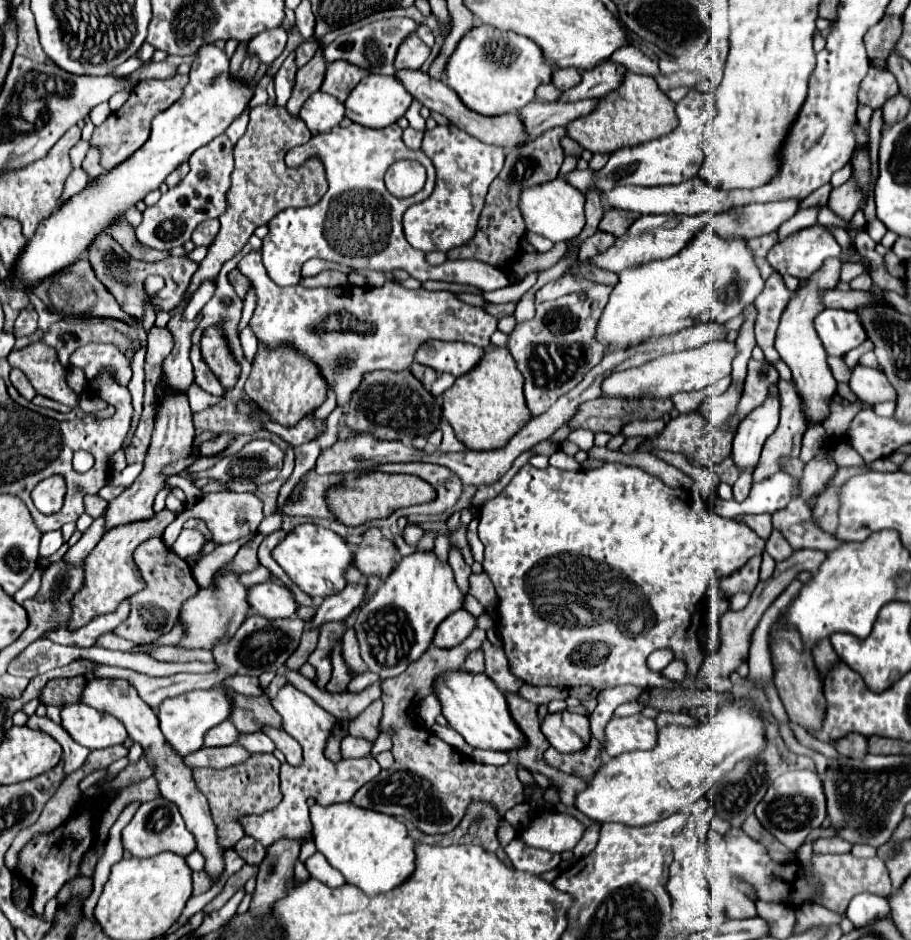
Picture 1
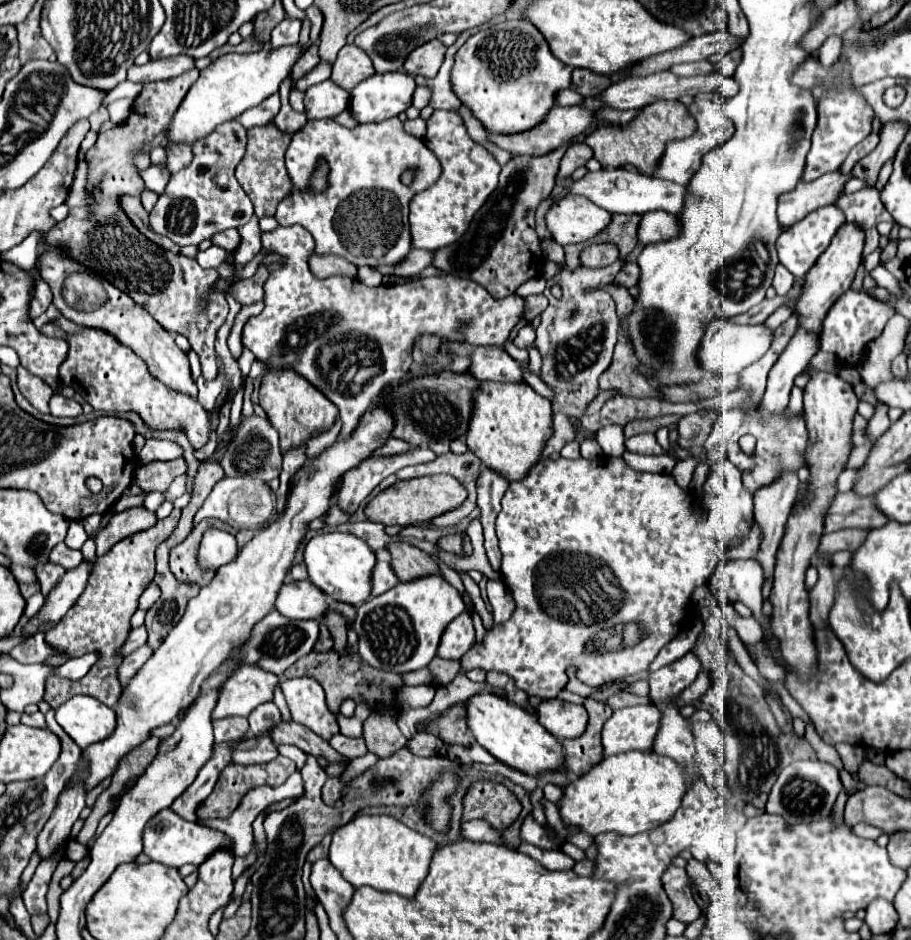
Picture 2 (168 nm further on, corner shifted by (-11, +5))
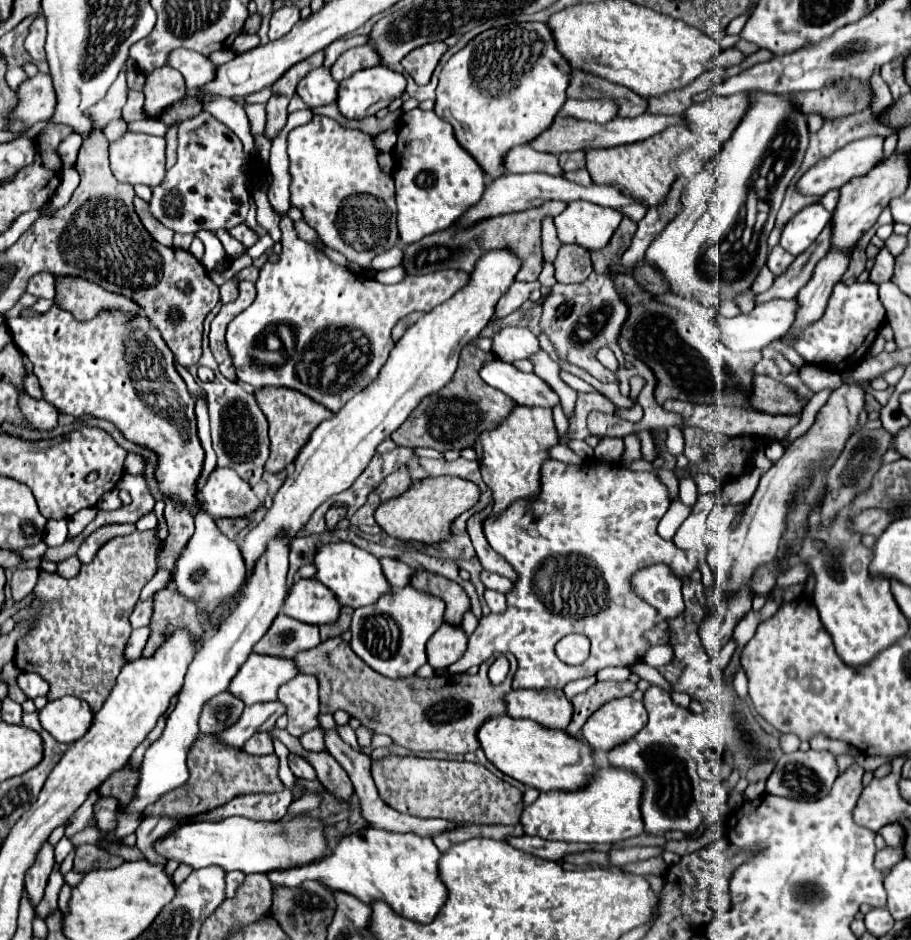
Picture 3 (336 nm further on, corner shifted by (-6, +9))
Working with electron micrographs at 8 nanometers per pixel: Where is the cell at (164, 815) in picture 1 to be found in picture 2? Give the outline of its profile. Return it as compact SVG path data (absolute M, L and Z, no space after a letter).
M164 808L162 812L158 812L158 816L150 820L144 832L144 854L148 854L154 862L160 862L172 868L180 868L184 864L200 866L208 856L212 856L218 850L234 850L232 840L224 832L200 826L196 822L186 822L180 816L174 816L170 808Z

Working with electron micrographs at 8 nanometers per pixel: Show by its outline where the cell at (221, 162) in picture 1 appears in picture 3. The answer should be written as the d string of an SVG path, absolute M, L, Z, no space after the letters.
M201 112L199 116L185 120L179 124L179 150L177 162L171 170L167 170L165 180L153 188L153 196L149 202L149 210L155 220L159 220L165 228L175 234L195 234L197 230L217 230L217 228L233 228L247 218L249 210L249 192L245 188L247 180L247 158L243 154L241 140L219 122L209 112Z

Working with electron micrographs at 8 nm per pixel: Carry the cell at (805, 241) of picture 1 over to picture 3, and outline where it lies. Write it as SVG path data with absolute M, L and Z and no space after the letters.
M811 204L807 208L803 208L801 212L797 212L789 220L789 224L785 224L785 230L781 234L779 244L791 256L799 256L801 252L805 252L815 242L815 238L829 224L829 220L831 220L831 212L827 212L819 204Z

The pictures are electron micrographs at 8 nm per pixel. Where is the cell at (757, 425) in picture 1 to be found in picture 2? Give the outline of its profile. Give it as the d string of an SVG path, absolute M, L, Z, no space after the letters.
M798 324L794 336L788 346L772 366L768 374L768 388L764 394L764 410L762 416L778 414L788 406L788 396L794 386L794 378L808 368L808 362L818 352L818 336L814 332L806 332Z

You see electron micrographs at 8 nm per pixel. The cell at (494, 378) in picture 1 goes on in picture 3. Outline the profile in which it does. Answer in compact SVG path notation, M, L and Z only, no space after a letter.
M521 404L501 420L489 432L481 432L477 438L477 458L481 464L483 482L493 492L493 512L503 512L517 498L533 498L539 492L539 470L541 462L549 458L547 448L557 444L557 430L553 422L553 412L549 408L525 408Z

